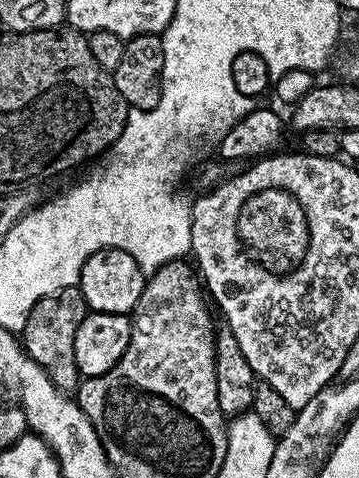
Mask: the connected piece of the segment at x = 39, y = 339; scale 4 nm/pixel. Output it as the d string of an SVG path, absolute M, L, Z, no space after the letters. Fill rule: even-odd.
M79 286L63 287L58 293L50 293L42 297L30 309L30 317L26 317L26 325L22 332L24 350L50 377L50 381L58 390L72 393L79 388L82 376L74 361L74 333L78 333L78 325L89 315L88 306L82 297Z

